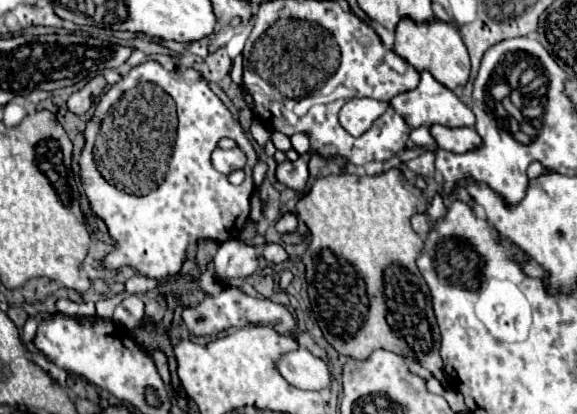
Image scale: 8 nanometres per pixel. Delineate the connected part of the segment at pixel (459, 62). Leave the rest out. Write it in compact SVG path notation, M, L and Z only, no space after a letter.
M402 19L396 27L396 43L394 51L406 59L418 73L428 71L432 77L442 83L446 89L454 91L456 87L464 87L470 75L470 57L460 33L450 23L412 23L410 19Z

